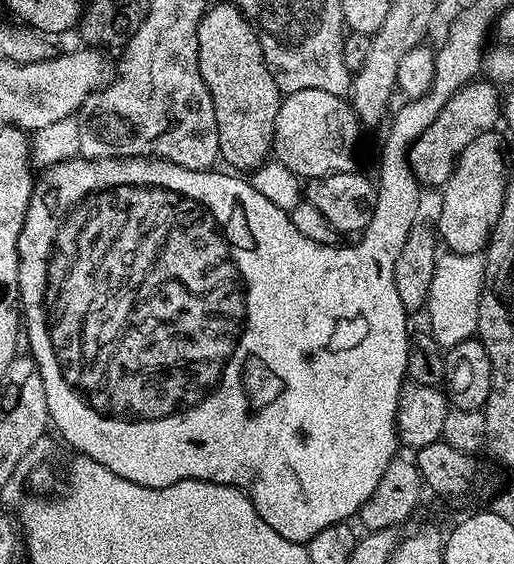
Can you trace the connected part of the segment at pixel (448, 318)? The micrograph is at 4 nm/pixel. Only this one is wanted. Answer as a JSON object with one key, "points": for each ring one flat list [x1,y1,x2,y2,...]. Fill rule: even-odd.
{"points":[[445,252,436,262,434,277,428,291,428,325,432,338,440,346,457,345,477,336,476,324,480,310,480,296,484,294,484,258,480,253]]}

